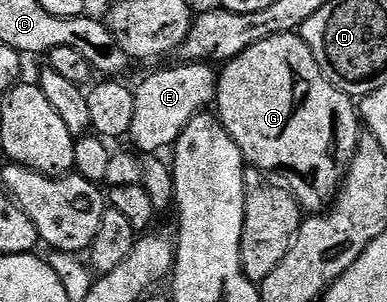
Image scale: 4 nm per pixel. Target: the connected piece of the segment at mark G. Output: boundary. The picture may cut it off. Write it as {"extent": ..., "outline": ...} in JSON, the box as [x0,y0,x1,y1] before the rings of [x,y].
{"extent":[214,33,362,212],"outline":[[[299,33],[270,36],[270,40],[258,40],[258,44],[250,44],[250,48],[246,48],[244,52],[231,58],[229,62],[223,63],[219,67],[216,79],[214,114],[226,128],[226,132],[234,140],[234,144],[238,144],[245,163],[265,175],[279,176],[283,179],[287,190],[296,197],[297,204],[304,212],[323,212],[332,205],[340,184],[344,180],[344,172],[352,163],[352,157],[356,151],[356,146],[360,143],[362,133],[362,119],[358,113],[357,103],[349,95],[343,94],[337,86],[328,83],[326,76],[318,68],[318,60],[314,60],[314,52],[310,52],[310,48],[304,43],[304,39]]]}

